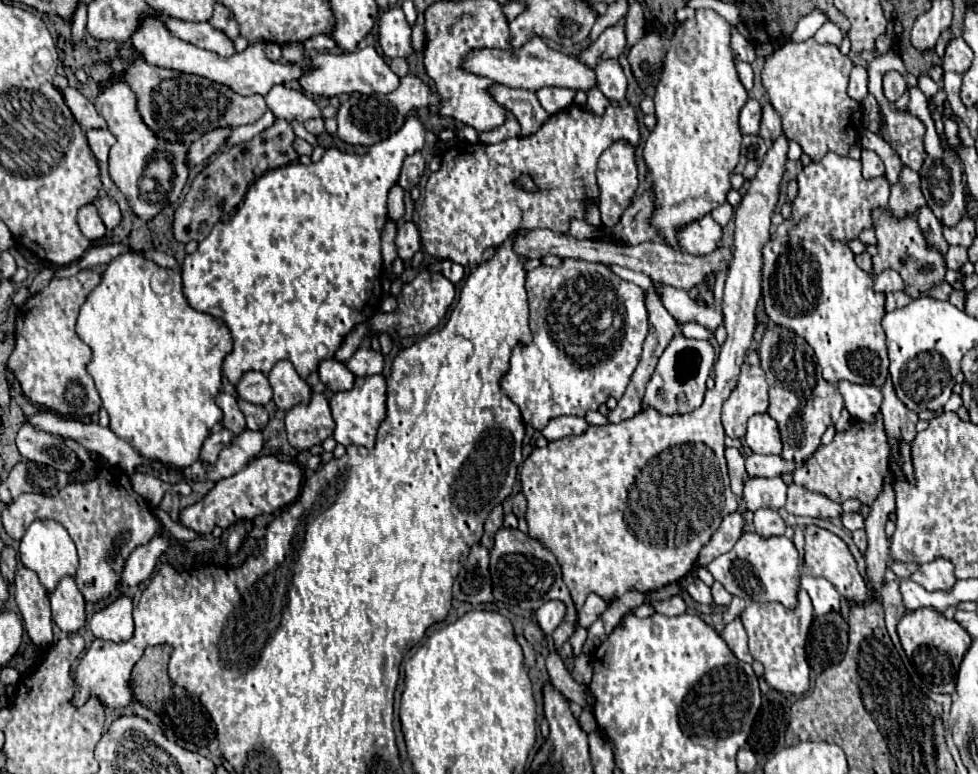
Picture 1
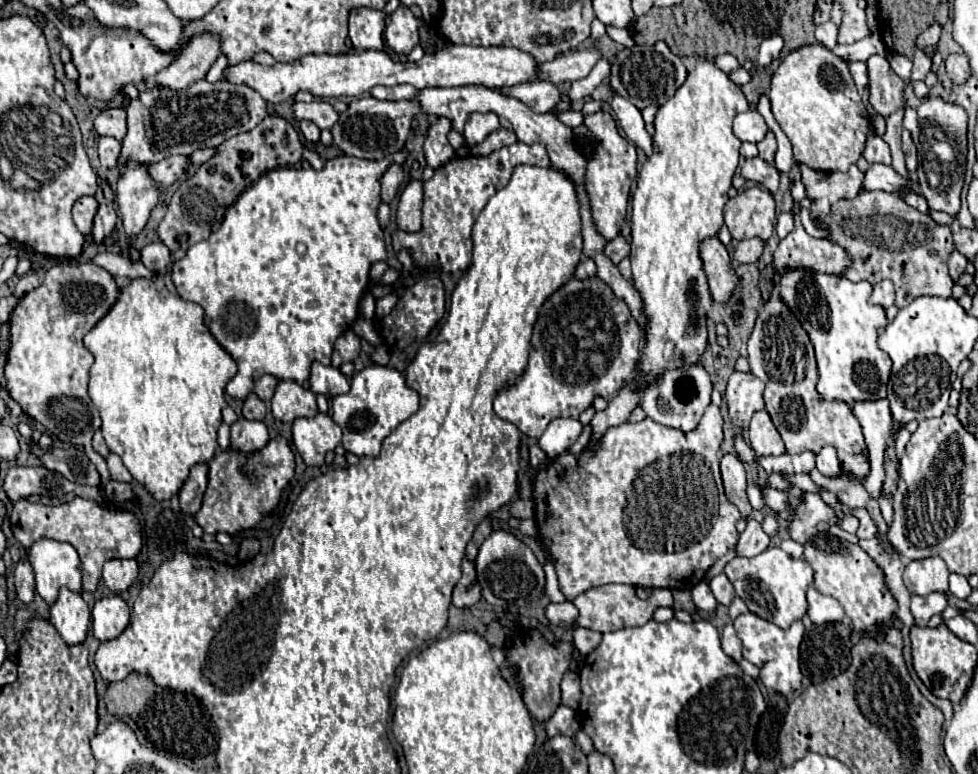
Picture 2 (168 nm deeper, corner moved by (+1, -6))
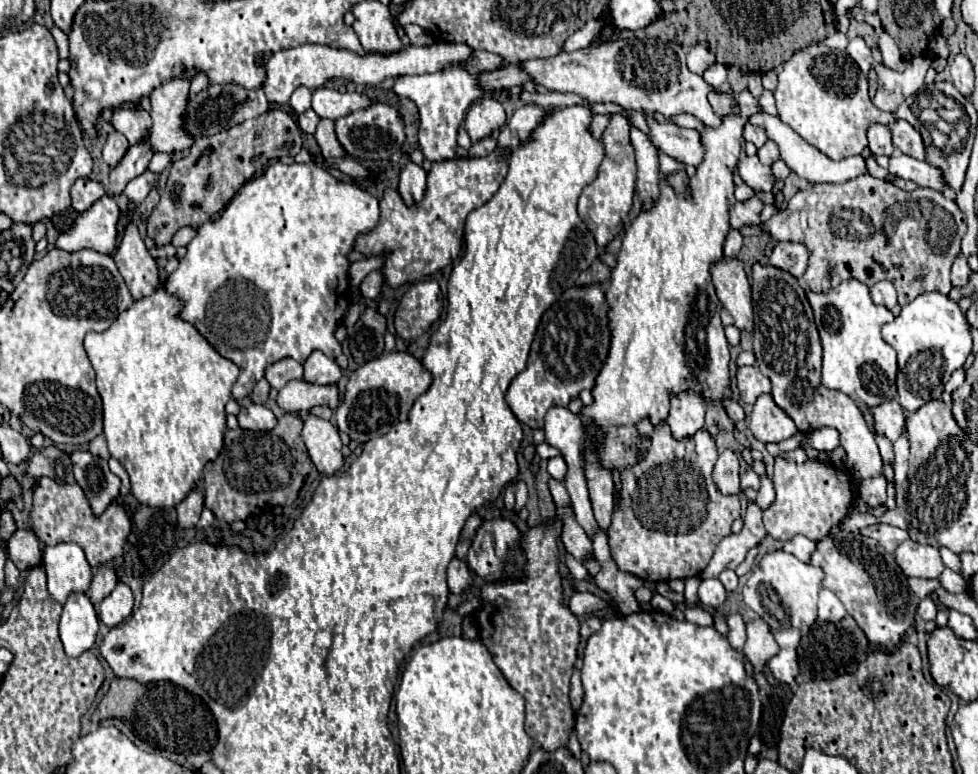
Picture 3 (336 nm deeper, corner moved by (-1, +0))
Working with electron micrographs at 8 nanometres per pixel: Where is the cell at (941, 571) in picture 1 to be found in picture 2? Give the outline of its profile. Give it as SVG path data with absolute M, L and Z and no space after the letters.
M924 558L910 562L904 570L904 584L912 594L928 596L932 592L946 592L948 590L948 568L942 558Z

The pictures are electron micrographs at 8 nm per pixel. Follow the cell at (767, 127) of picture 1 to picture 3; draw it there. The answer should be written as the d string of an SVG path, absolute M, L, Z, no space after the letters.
M768 140L768 142L758 150L758 158L760 158L760 162L762 162L764 166L772 166L772 164L780 158L778 146L776 146L772 140Z

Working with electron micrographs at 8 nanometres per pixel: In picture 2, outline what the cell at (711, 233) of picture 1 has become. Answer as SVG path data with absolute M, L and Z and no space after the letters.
M714 236L706 238L700 246L700 258L704 264L704 272L710 284L712 298L716 302L726 302L736 286L736 276L732 274L730 254L726 252L724 244Z

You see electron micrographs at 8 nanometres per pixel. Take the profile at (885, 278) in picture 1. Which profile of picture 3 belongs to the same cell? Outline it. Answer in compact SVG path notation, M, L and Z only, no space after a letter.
M882 280L878 284L874 284L870 288L870 294L872 294L872 300L880 306L886 306L886 308L892 308L896 306L896 288L892 282L888 280Z

